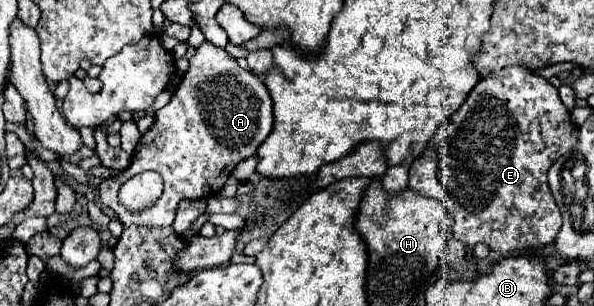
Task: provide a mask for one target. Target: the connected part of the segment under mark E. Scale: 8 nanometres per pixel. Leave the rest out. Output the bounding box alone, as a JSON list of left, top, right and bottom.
[410,66,578,254]

